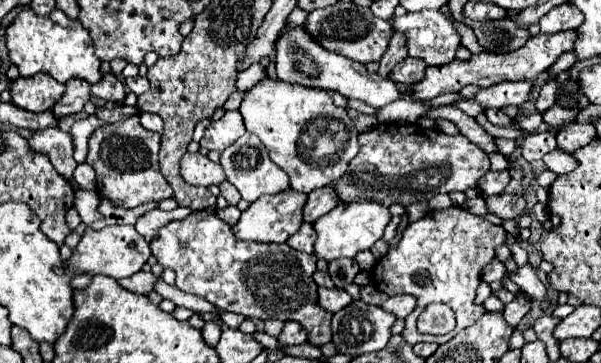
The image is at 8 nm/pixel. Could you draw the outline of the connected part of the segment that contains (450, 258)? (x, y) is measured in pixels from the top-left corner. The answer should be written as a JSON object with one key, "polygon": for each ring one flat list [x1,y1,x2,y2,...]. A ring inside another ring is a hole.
{"polygon":[[450,206,446,210,428,212,422,220,410,222,402,230,402,238,396,246,388,250,386,256,382,256,374,270,374,284,378,290,382,290,388,296,396,294,410,294,416,298,414,312,406,318,406,330,402,332,402,338,408,344,418,342,436,342,444,344,456,334,456,330,464,330,470,324,474,324,486,310,484,306,474,304,476,288,482,282,482,268,494,260,494,248,504,244,506,232,502,226,494,226,488,220,474,216,458,206],[432,302,444,302,448,304,456,314,456,328,444,336,432,336,422,334,416,328,416,318,420,312,432,304]]}

